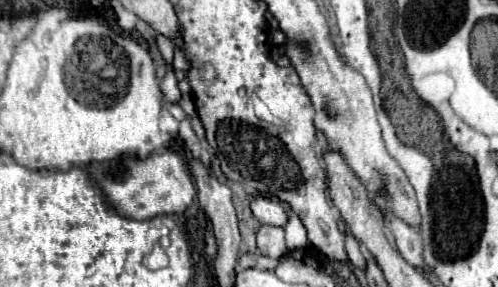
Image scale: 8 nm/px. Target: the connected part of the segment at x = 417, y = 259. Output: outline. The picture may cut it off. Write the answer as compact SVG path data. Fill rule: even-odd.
M389 217L389 223L391 223L391 231L395 235L395 241L397 241L397 247L399 247L401 255L403 255L403 259L407 263L411 263L413 267L423 267L425 271L429 271L425 267L423 255L421 255L423 243L421 243L419 229L409 227L403 219L397 219L397 217Z

